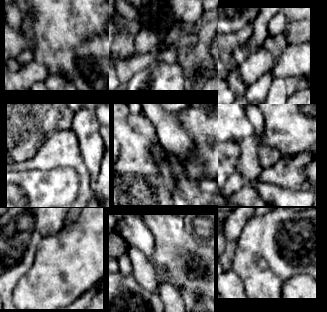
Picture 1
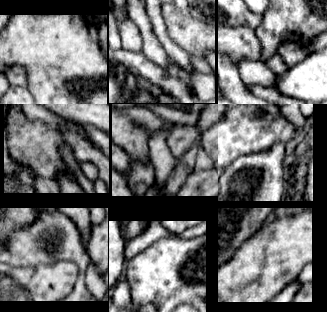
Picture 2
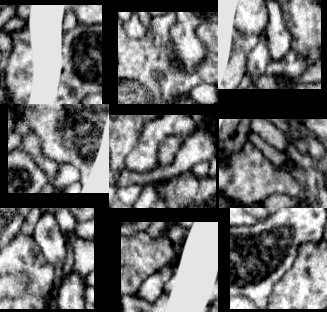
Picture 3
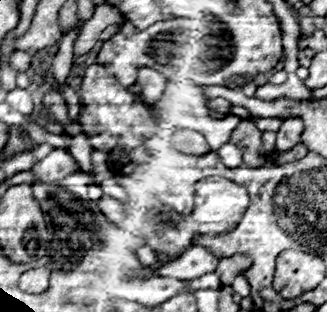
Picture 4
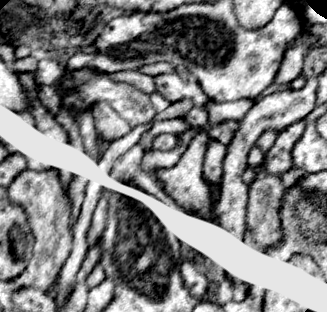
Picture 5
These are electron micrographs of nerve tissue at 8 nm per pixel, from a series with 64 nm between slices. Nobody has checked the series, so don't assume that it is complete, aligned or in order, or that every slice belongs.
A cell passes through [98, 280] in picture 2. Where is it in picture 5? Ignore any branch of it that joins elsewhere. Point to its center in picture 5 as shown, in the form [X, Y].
[325, 82]

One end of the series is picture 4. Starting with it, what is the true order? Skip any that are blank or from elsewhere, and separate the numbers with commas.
4, 3, 1, 5, 2

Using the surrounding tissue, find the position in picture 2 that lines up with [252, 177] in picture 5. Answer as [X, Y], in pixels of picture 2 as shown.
[87, 175]

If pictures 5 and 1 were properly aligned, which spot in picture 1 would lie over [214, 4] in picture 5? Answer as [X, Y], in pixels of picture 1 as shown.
[8, 282]

